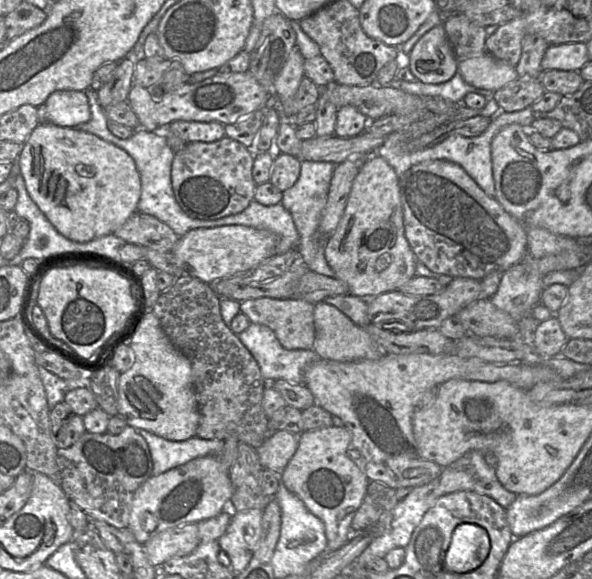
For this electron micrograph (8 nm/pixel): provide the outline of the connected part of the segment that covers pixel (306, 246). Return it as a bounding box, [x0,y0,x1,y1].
[281,161,336,278]

